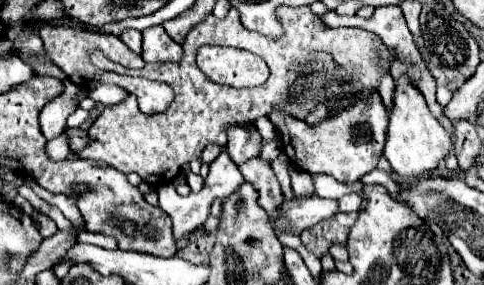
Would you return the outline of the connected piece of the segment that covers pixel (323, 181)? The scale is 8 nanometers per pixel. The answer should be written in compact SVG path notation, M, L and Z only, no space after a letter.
M311 174L311 180L313 180L313 186L315 186L313 194L317 194L321 198L335 198L335 200L339 200L341 196L345 196L349 192L355 192L355 190L361 192L361 188L363 188L361 182L355 182L351 186L343 186L341 182L337 184L333 178L321 176L321 174Z

